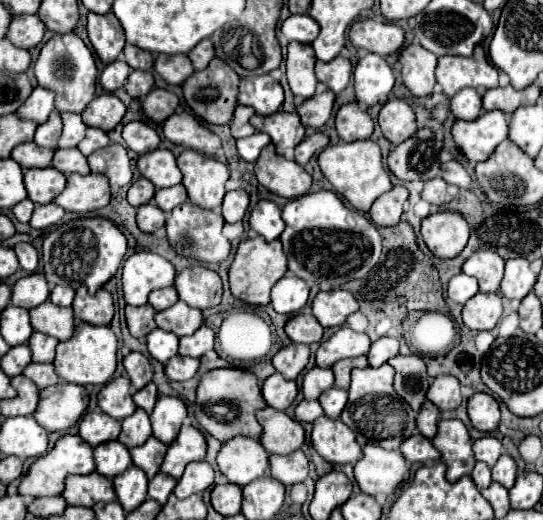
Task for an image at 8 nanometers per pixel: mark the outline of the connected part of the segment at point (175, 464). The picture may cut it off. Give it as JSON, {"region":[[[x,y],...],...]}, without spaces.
{"region":[[[183,426],[179,436],[173,440],[173,444],[167,450],[167,456],[161,464],[161,472],[179,480],[185,466],[189,462],[203,460],[205,452],[207,452],[205,436],[193,426]]]}

